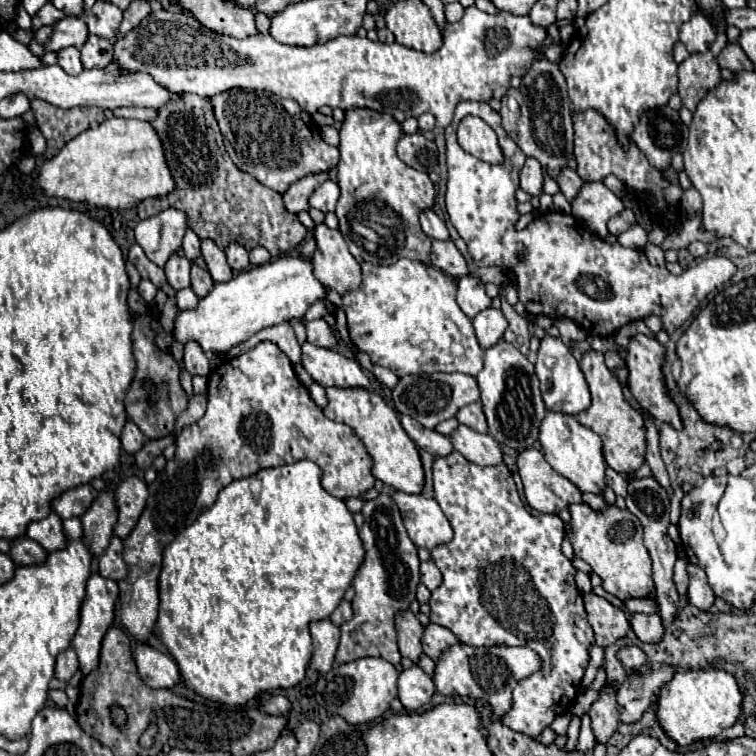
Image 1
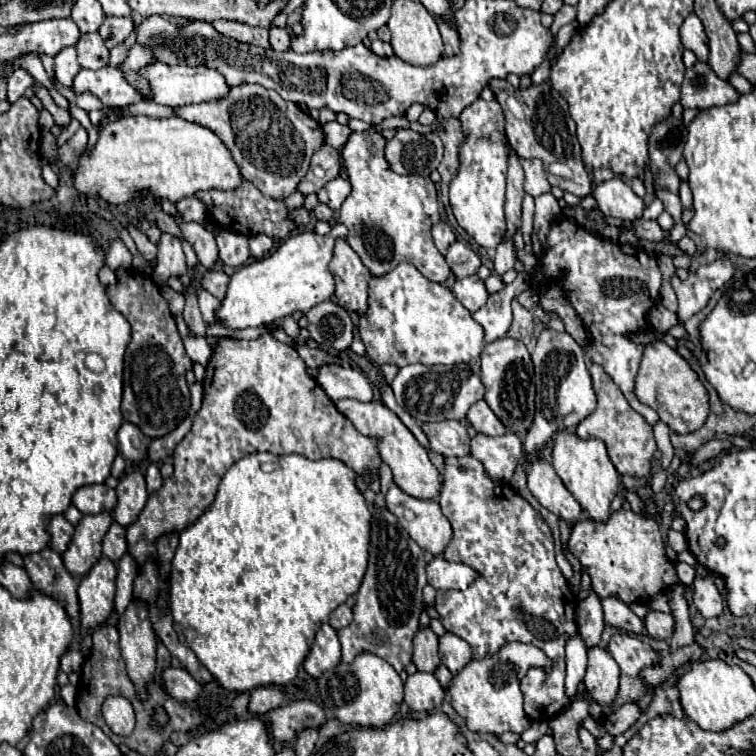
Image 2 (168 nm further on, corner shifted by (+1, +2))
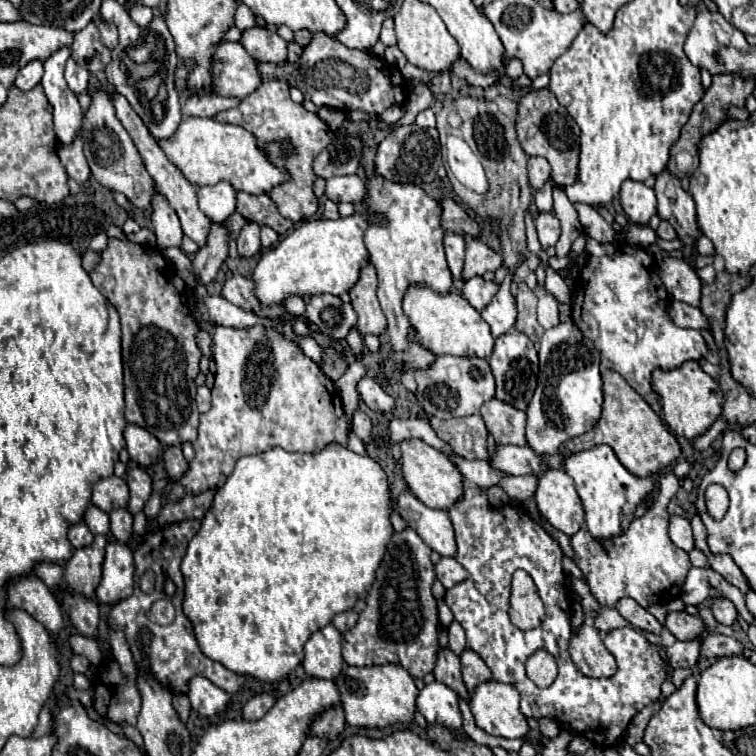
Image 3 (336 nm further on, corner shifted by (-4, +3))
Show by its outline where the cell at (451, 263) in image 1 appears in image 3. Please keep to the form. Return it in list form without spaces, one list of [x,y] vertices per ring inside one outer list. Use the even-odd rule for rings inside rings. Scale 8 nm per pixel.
[[[466,238],[466,258],[464,258],[464,278],[482,276],[484,272],[496,272],[502,266],[502,256],[490,250],[478,238]]]

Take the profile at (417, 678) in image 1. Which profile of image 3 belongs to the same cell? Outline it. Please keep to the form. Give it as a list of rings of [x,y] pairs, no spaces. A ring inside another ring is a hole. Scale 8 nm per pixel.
[[[434,680],[426,684],[416,698],[418,712],[432,724],[440,722],[454,732],[462,732],[462,716],[458,710],[458,694],[446,684]]]

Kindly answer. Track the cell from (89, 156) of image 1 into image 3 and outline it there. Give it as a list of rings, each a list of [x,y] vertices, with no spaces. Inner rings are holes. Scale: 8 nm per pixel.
[[[182,118],[176,132],[170,138],[158,140],[168,160],[186,176],[194,186],[212,186],[218,182],[230,182],[236,192],[266,194],[274,184],[286,180],[286,172],[274,168],[256,146],[254,136],[240,126],[222,124],[214,118]]]

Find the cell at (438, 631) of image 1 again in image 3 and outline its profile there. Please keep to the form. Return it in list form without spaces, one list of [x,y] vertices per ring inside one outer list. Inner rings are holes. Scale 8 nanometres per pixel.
[[[464,648],[464,652],[460,654],[460,662],[462,662],[462,678],[464,678],[464,684],[466,684],[468,692],[474,692],[474,688],[482,680],[492,678],[492,672],[486,668],[484,660],[474,650]]]

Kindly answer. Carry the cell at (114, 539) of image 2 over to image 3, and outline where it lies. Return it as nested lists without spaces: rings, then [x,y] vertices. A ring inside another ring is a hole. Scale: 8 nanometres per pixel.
[[[126,508],[110,512],[110,534],[116,542],[126,544],[132,536],[132,514]]]

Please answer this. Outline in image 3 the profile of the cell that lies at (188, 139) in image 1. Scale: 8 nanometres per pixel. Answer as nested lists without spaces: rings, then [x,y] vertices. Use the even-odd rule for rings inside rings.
[[[238,192],[236,212],[240,212],[248,222],[256,222],[258,226],[270,226],[280,236],[288,234],[294,228],[294,224],[278,212],[276,204],[270,200],[268,194],[254,196],[246,192]]]

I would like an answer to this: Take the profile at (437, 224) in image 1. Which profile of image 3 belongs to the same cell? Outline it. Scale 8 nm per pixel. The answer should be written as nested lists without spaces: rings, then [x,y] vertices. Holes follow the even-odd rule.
[[[448,232],[444,236],[444,250],[450,272],[454,278],[462,278],[462,262],[464,262],[464,236]]]

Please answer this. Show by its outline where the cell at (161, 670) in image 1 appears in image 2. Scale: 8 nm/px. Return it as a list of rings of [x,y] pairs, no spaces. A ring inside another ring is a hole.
[[[169,667],[163,671],[163,683],[167,687],[167,693],[183,703],[197,701],[201,695],[201,685],[185,671],[185,669],[175,669]]]

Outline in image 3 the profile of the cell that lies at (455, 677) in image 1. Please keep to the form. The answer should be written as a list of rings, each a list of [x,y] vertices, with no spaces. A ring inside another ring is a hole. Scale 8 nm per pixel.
[[[486,680],[470,696],[470,710],[478,728],[492,736],[524,738],[530,730],[520,712],[520,694],[512,684]]]

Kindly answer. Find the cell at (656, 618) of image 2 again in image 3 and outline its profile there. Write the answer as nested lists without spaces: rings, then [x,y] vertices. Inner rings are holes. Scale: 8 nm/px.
[[[668,612],[664,626],[676,636],[676,640],[694,640],[704,632],[704,622],[688,612]]]

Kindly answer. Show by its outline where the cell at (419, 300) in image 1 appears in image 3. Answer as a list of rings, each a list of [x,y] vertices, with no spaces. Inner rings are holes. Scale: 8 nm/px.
[[[410,284],[402,298],[402,310],[410,320],[410,332],[414,334],[412,342],[430,350],[434,356],[450,354],[488,358],[494,348],[490,326],[458,292],[438,294],[426,284]]]

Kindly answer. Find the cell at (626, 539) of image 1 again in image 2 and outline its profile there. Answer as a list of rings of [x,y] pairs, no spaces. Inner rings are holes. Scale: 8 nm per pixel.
[[[619,509],[607,523],[595,523],[591,519],[579,521],[571,531],[569,551],[579,559],[591,579],[593,591],[601,599],[617,597],[627,605],[635,601],[649,603],[659,591],[665,593],[665,585],[677,583],[675,563],[665,555],[659,523],[649,517],[637,517],[633,511]]]

